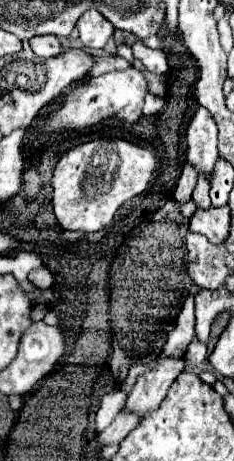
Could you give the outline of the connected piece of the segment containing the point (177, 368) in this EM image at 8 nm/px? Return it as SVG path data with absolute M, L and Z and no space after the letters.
M184 356L166 358L158 362L150 372L138 376L136 386L132 388L132 394L128 396L126 410L138 410L138 414L142 416L146 412L156 410L160 402L164 400L172 382L184 372L184 368L186 368Z

